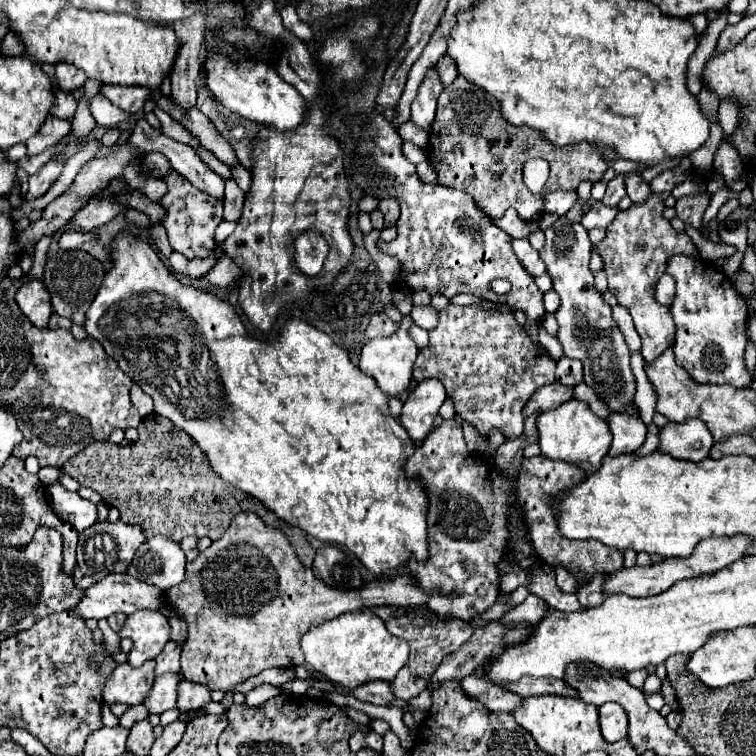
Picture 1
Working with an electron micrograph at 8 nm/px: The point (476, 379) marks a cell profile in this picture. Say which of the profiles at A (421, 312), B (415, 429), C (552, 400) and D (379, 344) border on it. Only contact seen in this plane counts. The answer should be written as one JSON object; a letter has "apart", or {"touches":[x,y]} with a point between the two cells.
{"A":{"touches":[436,323]},"B":{"touches":[440,384]},"C":{"touches":[533,394]},"D":{"touches":[413,363]}}

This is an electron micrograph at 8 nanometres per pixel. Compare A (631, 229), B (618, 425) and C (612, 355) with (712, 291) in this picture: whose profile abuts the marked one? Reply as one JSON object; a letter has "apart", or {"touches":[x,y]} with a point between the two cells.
{"A":{"touches":[677,254]},"B":"apart","C":"apart"}

